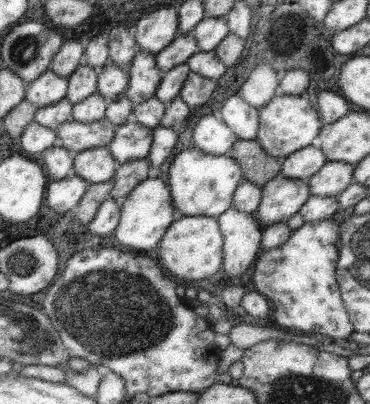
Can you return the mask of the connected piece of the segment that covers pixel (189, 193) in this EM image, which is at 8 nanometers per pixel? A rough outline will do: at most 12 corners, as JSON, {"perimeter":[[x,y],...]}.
{"perimeter":[[180,151],[168,184],[178,215],[217,218],[245,179],[229,153]]}

